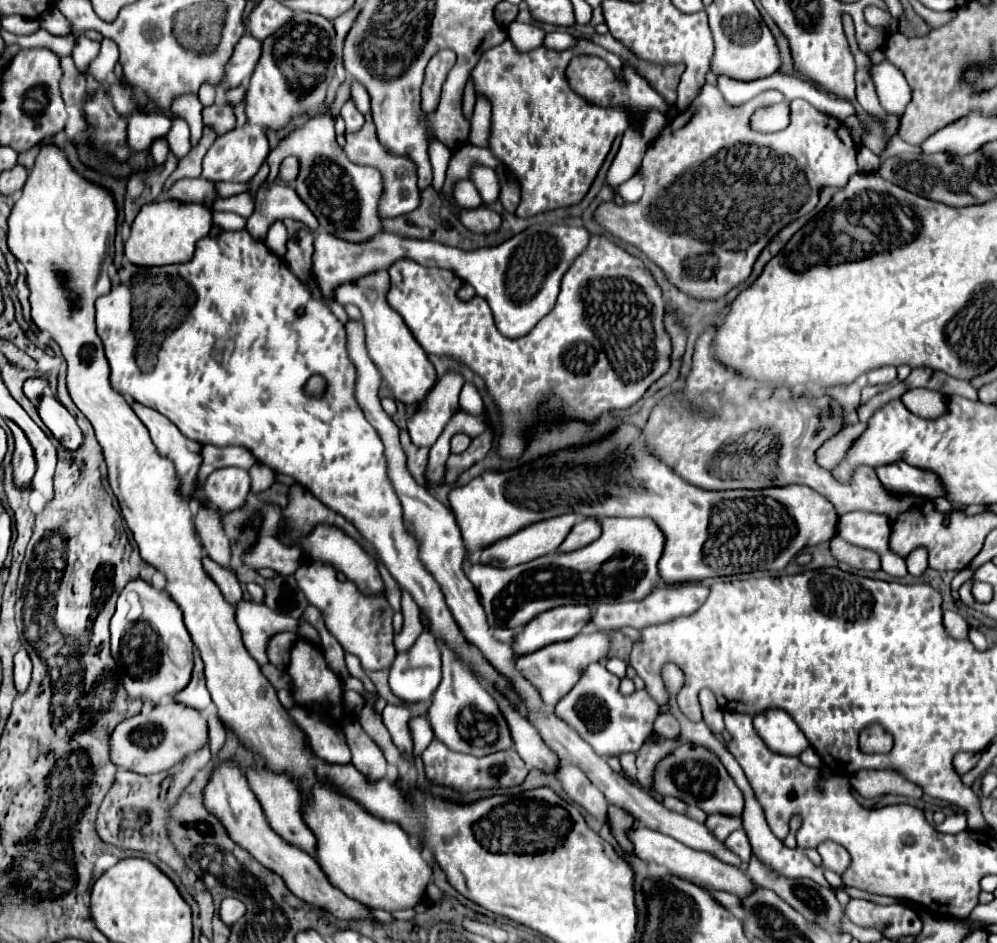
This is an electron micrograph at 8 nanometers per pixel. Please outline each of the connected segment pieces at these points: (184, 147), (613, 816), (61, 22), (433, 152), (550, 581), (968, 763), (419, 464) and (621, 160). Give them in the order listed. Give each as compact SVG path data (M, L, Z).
M172 116L172 128L166 136L168 144L170 144L170 150L178 156L178 158L184 158L188 152L190 152L190 130L188 130L188 124L184 118L180 116Z
M610 806L608 808L608 822L610 822L610 832L616 838L616 842L620 844L620 848L628 854L634 854L634 844L628 838L628 832L634 824L634 818L628 812L618 810L616 806Z
M55 7L45 11L38 19L38 22L42 29L56 36L65 36L72 31L68 20Z
M430 138L428 142L428 154L430 154L430 162L432 162L432 168L434 168L434 188L440 192L442 186L444 186L444 180L446 180L446 168L448 168L448 162L450 162L450 148L446 144L442 144L438 138Z
M602 518L602 536L594 540L590 546L582 550L574 550L570 554L546 554L536 558L534 562L526 562L522 566L514 566L510 570L482 566L482 564L468 564L464 560L464 572L468 580L474 584L476 592L480 594L480 602L484 606L488 624L492 628L508 628L518 630L520 626L528 624L538 614L552 610L564 604L592 604L592 602L628 602L628 600L642 600L646 598L654 582L658 578L658 560L664 550L664 534L650 518Z
M962 752L954 758L954 766L956 766L956 772L962 776L966 774L968 770L972 770L976 766L976 762L980 760L980 754L968 754L968 752Z
M406 430L400 432L400 442L402 442L404 452L406 452L406 456L408 456L408 470L410 470L410 474L414 474L414 478L416 478L420 484L424 484L424 448L414 446L414 444L410 442Z
M628 130L622 138L620 152L616 154L616 158L608 170L606 182L612 186L620 186L622 182L630 180L638 172L638 166L644 158L646 146L648 146L648 142L638 132Z

